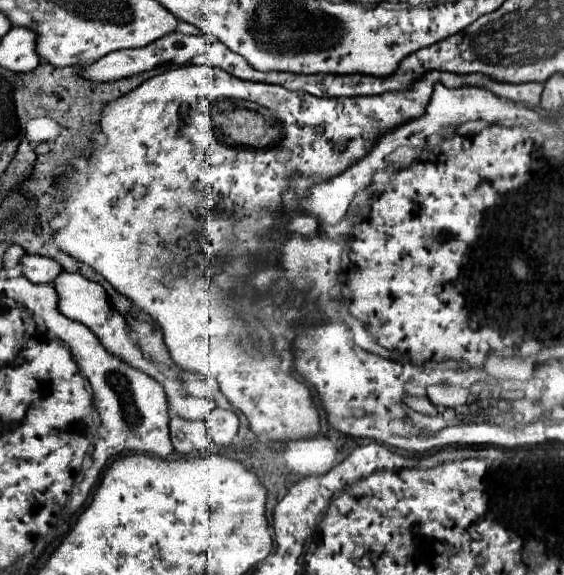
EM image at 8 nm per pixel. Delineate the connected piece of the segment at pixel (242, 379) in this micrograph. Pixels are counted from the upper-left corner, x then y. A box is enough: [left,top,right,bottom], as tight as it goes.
[24,64,544,440]

